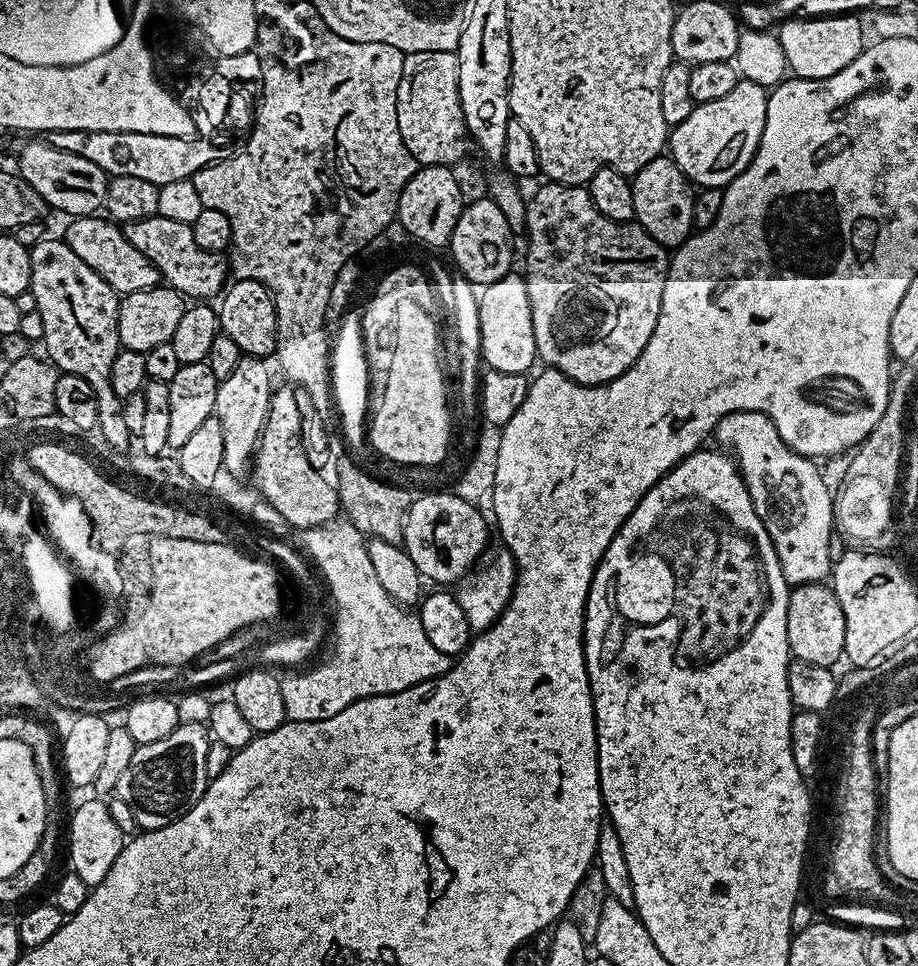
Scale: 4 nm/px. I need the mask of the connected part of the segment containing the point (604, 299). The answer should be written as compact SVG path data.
M544 182L544 185L532 196L532 201L526 204L526 222L528 218L528 297L530 298L530 310L534 322L534 342L536 354L541 361L545 360L549 369L561 372L570 377L576 384L595 386L608 384L611 380L618 379L632 363L640 357L646 342L650 342L650 334L654 334L654 326L658 322L658 314L662 306L662 290L666 286L668 277L669 253L648 232L635 223L619 224L610 218L606 218L594 206L587 187L574 184L558 184Z

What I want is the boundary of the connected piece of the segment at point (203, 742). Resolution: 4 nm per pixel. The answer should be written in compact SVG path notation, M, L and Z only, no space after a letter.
M181 722L166 738L137 747L126 774L118 782L115 795L122 802L132 805L134 818L141 829L165 828L185 816L201 800L208 789L206 754L210 733L203 723Z

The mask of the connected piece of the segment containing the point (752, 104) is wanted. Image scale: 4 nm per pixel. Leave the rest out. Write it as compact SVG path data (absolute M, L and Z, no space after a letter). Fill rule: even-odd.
M742 78L726 98L695 105L690 118L671 129L667 151L693 185L724 188L748 168L765 129L767 93L760 84Z

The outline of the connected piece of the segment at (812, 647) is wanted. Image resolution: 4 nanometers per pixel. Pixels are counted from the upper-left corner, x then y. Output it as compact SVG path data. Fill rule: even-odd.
M827 583L797 584L791 589L788 598L788 651L793 657L802 662L814 662L818 666L832 668L836 659L844 656L846 642L846 622L842 614L842 606L836 593Z

